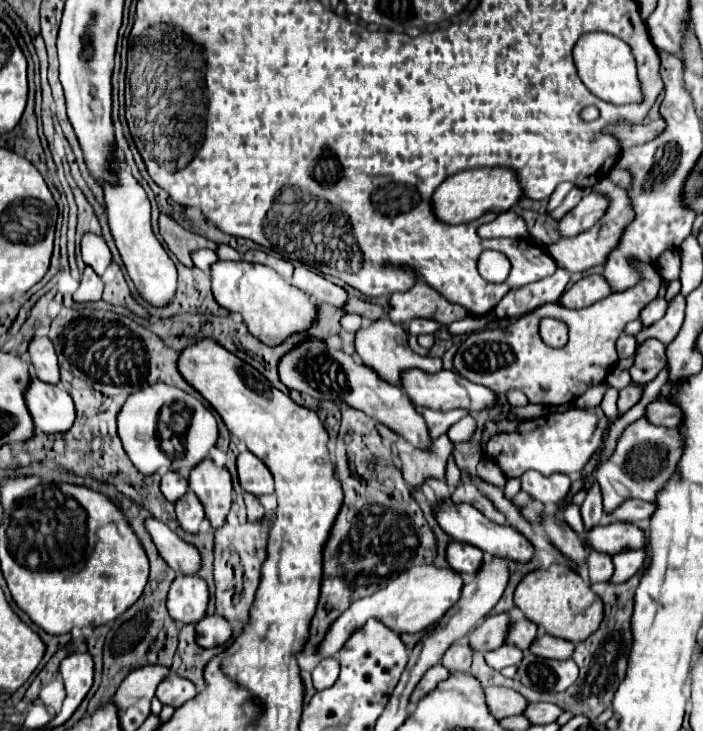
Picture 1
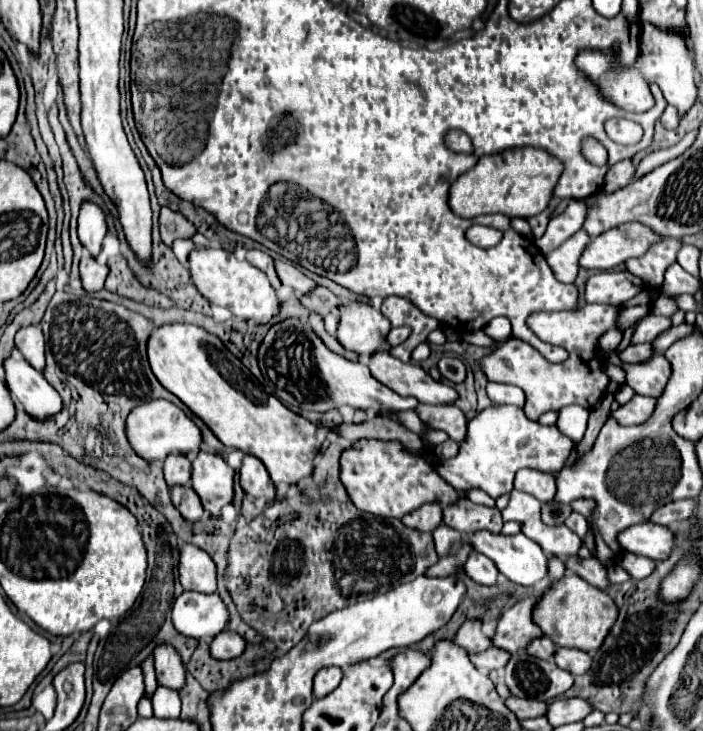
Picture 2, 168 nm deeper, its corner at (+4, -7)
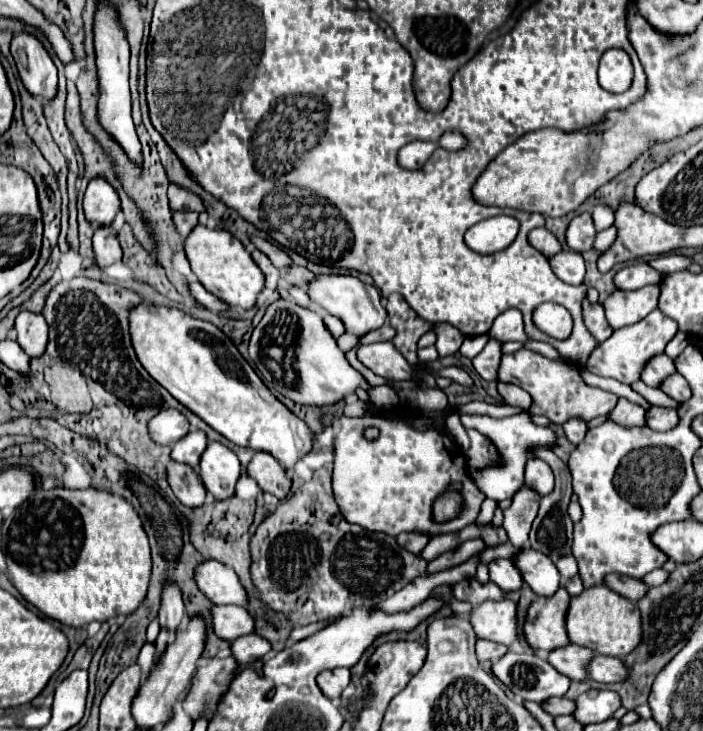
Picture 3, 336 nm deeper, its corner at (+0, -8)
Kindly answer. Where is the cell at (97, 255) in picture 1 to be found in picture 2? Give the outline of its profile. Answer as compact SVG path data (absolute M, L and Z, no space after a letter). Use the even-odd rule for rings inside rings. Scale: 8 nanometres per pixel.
M82 201L78 215L78 235L92 257L98 257L106 231L106 213L102 211L102 207L92 201Z

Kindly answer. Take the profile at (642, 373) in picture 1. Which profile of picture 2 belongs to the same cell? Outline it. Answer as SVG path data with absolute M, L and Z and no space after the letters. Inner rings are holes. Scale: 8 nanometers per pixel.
M656 355L640 365L624 365L618 357L612 357L612 361L626 371L626 383L640 395L660 397L672 373L664 355Z

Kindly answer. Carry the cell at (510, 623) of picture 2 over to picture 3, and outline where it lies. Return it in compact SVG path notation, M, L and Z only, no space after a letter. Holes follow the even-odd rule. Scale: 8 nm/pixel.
M564 586L558 588L554 596L538 596L526 610L524 620L524 638L532 650L548 652L556 646L566 646L564 614L570 602L570 594Z

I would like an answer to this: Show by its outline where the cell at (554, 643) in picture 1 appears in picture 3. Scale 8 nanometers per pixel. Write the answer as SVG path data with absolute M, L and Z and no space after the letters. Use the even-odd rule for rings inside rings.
M594 654L592 660L586 666L588 678L596 680L596 682L620 682L620 678L624 678L624 666L620 666L620 658L612 658L612 656L602 656L602 654Z

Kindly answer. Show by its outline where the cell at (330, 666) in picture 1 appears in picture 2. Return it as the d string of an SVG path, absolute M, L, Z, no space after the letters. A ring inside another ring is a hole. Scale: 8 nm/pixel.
M324 667L324 669L320 669L316 673L316 677L314 677L314 695L324 697L330 691L334 691L340 685L342 675L344 675L344 671L340 667Z

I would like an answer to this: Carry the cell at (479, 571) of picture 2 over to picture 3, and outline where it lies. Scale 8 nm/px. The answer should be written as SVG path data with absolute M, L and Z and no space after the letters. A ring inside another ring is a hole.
M496 558L488 564L488 574L490 580L500 586L500 590L510 592L510 590L520 590L522 588L522 580L520 580L520 572L516 570L512 560L506 558Z

